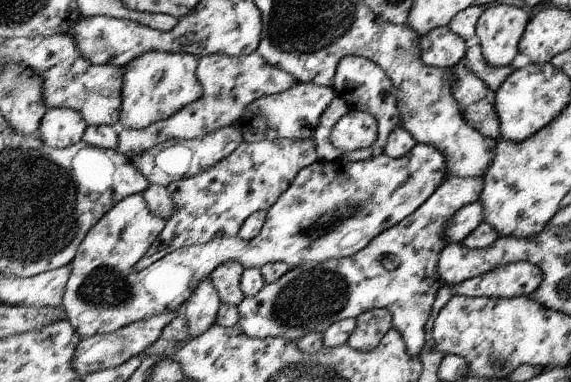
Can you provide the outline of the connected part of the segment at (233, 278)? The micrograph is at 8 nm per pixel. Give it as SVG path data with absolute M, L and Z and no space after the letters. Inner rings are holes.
M229 260L217 266L210 275L223 304L239 305L244 298L240 288L241 274L244 267L238 262Z

